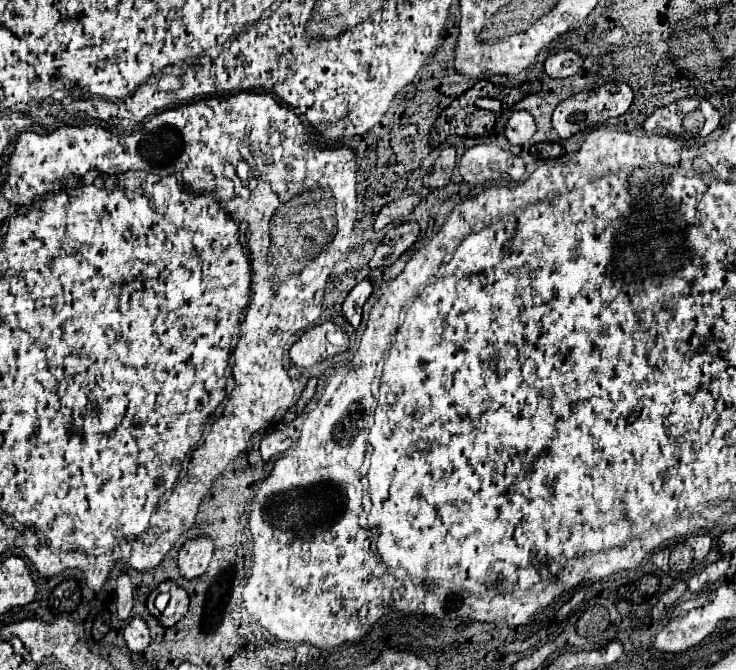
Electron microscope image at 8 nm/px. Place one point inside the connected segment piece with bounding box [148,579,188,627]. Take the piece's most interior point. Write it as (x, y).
(178, 605)

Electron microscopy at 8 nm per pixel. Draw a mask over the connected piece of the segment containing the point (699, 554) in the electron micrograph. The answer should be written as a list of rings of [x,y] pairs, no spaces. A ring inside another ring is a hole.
[[[698,535],[696,543],[694,543],[694,561],[704,559],[704,555],[708,555],[710,547],[712,547],[712,539],[708,535]]]

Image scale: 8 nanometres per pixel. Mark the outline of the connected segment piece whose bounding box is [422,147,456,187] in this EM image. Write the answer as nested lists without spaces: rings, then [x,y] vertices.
[[[448,147],[440,153],[440,157],[436,159],[434,167],[430,173],[426,173],[426,177],[422,179],[426,187],[444,187],[450,183],[452,177],[452,169],[456,163],[456,147]]]

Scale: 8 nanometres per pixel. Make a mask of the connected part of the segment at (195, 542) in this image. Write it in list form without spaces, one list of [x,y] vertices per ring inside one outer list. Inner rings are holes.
[[[196,537],[196,539],[188,539],[180,551],[178,551],[178,569],[180,575],[186,579],[194,579],[200,577],[210,559],[212,559],[212,551],[214,551],[214,541],[212,537]]]

